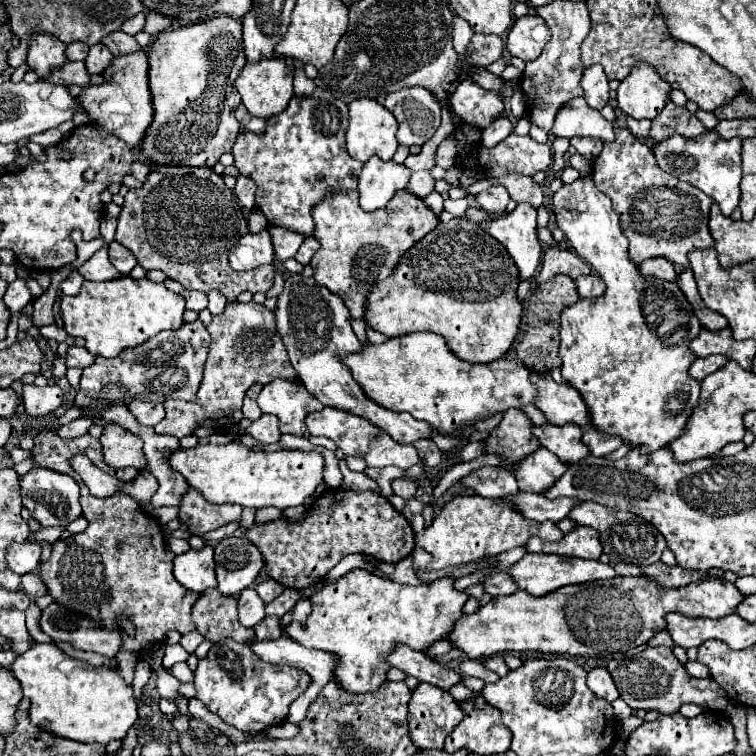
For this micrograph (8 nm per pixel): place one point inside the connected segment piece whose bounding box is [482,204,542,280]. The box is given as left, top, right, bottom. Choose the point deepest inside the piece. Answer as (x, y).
(516, 231)

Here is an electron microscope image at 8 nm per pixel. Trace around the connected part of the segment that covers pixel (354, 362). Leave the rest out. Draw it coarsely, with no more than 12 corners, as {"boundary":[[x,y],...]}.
{"boundary":[[430,332],[342,362],[372,402],[442,434],[534,402],[506,358]]}

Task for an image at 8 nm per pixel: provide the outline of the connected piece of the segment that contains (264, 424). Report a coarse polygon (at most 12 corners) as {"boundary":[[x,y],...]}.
{"boundary":[[262,414],[242,434],[262,444],[280,440],[278,418]]}

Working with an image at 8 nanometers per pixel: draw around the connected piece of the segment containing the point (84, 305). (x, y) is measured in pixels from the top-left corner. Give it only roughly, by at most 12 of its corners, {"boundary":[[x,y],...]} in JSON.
{"boundary":[[122,276],[64,296],[64,330],[116,356],[184,322],[184,298]]}

